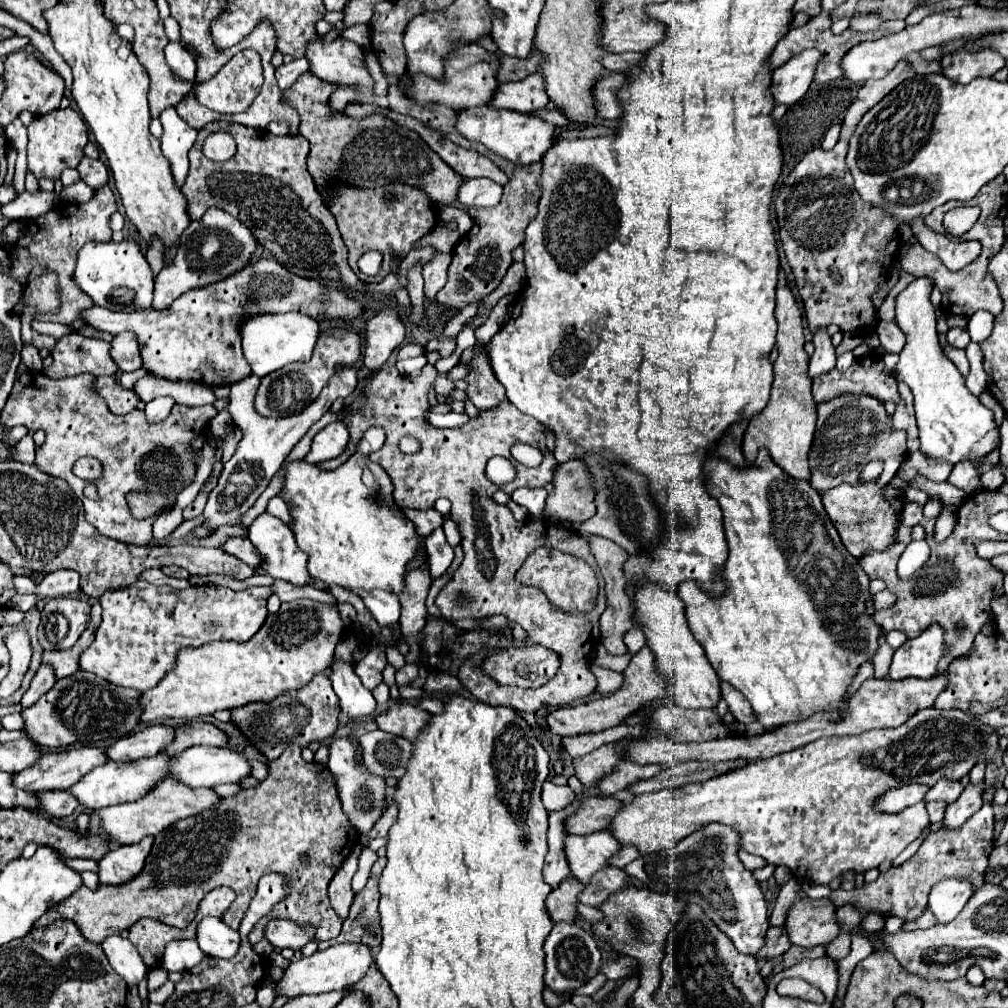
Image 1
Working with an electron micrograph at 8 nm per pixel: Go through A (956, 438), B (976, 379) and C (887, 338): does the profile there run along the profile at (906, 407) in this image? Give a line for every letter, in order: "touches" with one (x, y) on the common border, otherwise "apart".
A: touches (913, 409)
B: apart
C: apart

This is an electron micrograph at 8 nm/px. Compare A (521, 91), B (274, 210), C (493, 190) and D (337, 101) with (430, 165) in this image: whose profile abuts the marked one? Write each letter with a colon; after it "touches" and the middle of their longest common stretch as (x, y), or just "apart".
A: apart
B: touches (306, 162)
C: touches (458, 188)
D: touches (329, 105)

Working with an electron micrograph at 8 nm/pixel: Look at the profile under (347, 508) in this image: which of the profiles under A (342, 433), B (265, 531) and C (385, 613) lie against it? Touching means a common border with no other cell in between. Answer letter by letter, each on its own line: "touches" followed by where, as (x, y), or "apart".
A: touches (309, 462)
B: touches (301, 550)
C: touches (380, 589)

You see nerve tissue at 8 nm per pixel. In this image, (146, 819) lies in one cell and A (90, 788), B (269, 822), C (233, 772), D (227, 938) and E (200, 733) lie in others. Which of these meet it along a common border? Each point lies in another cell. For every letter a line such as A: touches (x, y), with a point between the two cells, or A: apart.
A: touches (134, 800)
B: touches (189, 816)
C: touches (187, 784)
D: apart
E: apart

